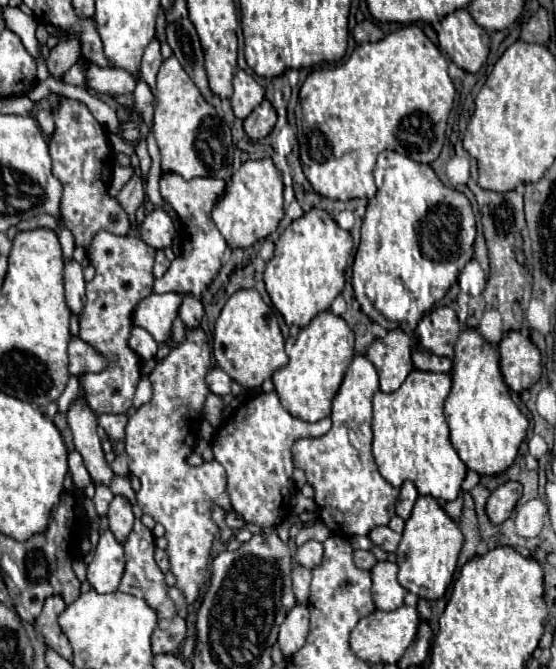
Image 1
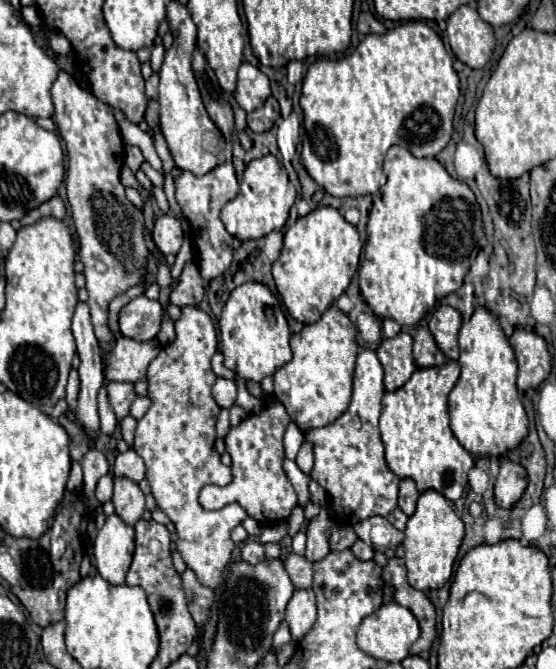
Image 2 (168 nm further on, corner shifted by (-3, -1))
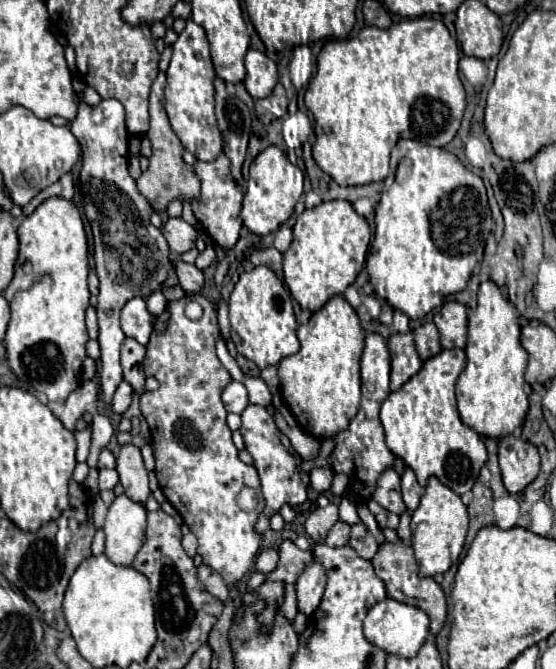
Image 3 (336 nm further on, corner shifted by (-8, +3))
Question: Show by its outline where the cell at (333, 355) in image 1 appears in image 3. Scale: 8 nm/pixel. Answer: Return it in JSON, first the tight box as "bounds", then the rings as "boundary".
{"bounds":[279,296,365,440],"boundary":[[[333,296],[307,324],[299,326],[301,350],[279,362],[281,396],[299,428],[317,440],[333,438],[349,426],[361,402],[359,360],[365,346],[365,330],[357,312],[343,296]]]}

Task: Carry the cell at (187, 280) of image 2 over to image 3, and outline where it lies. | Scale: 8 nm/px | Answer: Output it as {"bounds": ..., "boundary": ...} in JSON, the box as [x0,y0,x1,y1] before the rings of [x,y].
{"bounds":[173,258,203,294],"boundary":[[[173,258],[173,264],[175,264],[175,274],[179,278],[179,286],[187,292],[187,294],[193,294],[193,292],[199,292],[201,286],[203,286],[203,272],[195,268],[195,264],[187,264],[179,258]]]}

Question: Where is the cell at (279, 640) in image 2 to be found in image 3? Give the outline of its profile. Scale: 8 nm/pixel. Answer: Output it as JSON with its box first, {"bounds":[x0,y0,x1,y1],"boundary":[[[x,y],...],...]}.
{"bounds":[281,584,297,620],"boundary":[[[285,584],[285,598],[281,604],[281,614],[285,614],[285,618],[289,618],[289,620],[293,620],[297,614],[297,598],[295,598],[293,584]]]}

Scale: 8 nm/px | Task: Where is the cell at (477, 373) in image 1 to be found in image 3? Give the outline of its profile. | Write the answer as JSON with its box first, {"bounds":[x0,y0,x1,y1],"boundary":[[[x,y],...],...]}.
{"bounds":[457,280,529,438],"boundary":[[[487,280],[479,286],[477,308],[469,314],[467,366],[457,380],[457,406],[461,420],[483,436],[503,438],[513,434],[525,420],[529,398],[523,390],[527,352],[519,340],[519,316],[515,306],[503,296],[501,288]]]}

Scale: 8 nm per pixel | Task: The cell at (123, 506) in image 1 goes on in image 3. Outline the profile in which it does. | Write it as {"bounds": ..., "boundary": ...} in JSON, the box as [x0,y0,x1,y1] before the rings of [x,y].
{"bounds":[117,444,151,502],"boundary":[[[125,444],[119,448],[117,472],[119,472],[119,482],[125,488],[125,494],[129,494],[129,498],[133,498],[135,502],[145,502],[151,490],[143,456],[137,446]]]}

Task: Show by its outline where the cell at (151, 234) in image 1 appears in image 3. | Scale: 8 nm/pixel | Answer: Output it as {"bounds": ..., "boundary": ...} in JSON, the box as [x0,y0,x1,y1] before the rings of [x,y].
{"bounds":[163,218,197,256],"boundary":[[[169,218],[167,224],[163,226],[163,234],[169,242],[171,252],[177,256],[195,248],[197,230],[191,224],[187,224],[183,218]]]}

